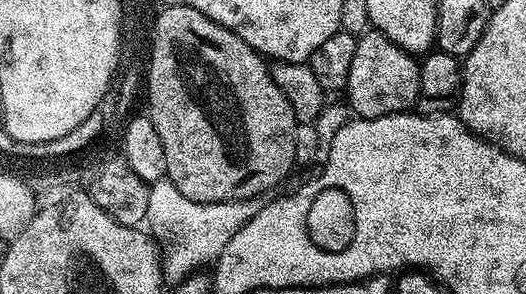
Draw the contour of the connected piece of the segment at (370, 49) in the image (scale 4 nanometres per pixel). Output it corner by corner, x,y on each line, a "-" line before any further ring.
368,31
354,42
345,66
347,101
352,114
364,117
384,117
390,113
410,110
419,99
419,61
393,44
378,31

